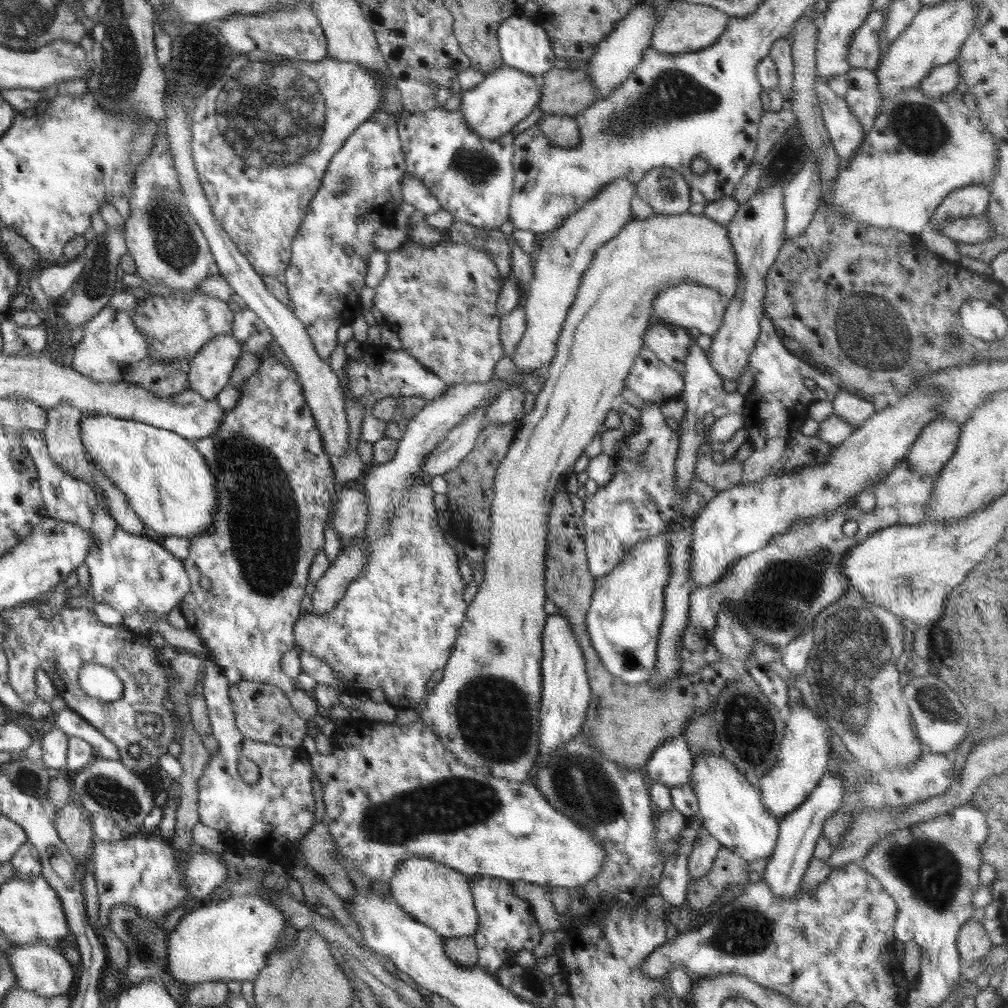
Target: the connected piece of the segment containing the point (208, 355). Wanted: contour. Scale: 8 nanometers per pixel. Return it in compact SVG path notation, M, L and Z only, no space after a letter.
M230 335L216 336L204 344L189 362L187 375L190 389L206 400L215 400L217 394L229 385L229 379L242 350Z

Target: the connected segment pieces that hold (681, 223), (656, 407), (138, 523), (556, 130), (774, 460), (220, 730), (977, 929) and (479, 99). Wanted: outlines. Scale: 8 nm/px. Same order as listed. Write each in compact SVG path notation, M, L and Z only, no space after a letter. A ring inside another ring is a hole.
M688 212L675 215L656 215L644 220L632 220L626 224L624 228L612 239L604 243L597 251L595 251L590 266L586 269L580 285L578 285L578 292L572 307L566 314L566 319L562 326L557 344L556 352L552 358L551 364L546 367L546 381L540 392L536 395L536 402L533 410L526 414L520 421L520 428L514 438L513 444L509 446L508 450L501 459L500 466L496 470L494 476L494 484L492 484L492 504L490 506L491 512L491 528L490 528L490 544L485 549L484 556L484 582L479 586L474 600L468 605L465 612L464 622L460 626L458 638L451 650L446 666L443 668L442 680L436 683L433 694L428 696L426 702L426 710L420 712L420 721L426 727L432 729L438 735L440 743L444 745L446 750L453 752L460 762L470 766L476 772L480 772L490 778L500 778L512 781L524 782L527 781L530 775L530 770L536 764L538 758L538 744L540 744L540 700L542 692L542 635L544 634L544 625L546 625L547 613L544 611L544 602L547 598L546 590L544 590L544 569L546 569L546 552L548 552L548 513L552 507L552 497L556 491L556 485L560 483L562 474L571 470L577 458L584 452L586 447L590 445L594 436L601 432L606 414L609 410L614 408L620 399L620 394L624 388L624 381L628 377L630 368L637 356L640 354L640 349L644 347L643 333L653 321L653 301L658 297L658 293L662 292L664 288L676 286L682 283L698 283L716 289L723 297L723 304L728 306L730 300L736 293L736 285L738 285L738 264L736 264L736 256L728 238L728 232L721 224L710 220L708 216L693 215Z
M654 400L646 401L640 410L640 431L628 436L630 446L627 448L634 454L642 454L642 457L618 457L612 480L583 502L581 517L585 526L587 565L594 581L612 571L624 555L628 555L630 547L669 529L674 516L680 512L695 520L719 492L696 475L692 477L686 493L676 491L676 454L680 449L681 436L668 427L661 404Z
M89 463L89 466L91 467L92 478L98 484L98 488L104 490L106 500L108 500L108 510L119 523L120 528L133 535L144 535L143 532L146 526L134 510L130 509L128 497L100 469L92 467L92 463Z
M544 114L535 123L552 146L574 147L580 143L578 124L568 115Z
M763 316L760 322L760 333L754 349L749 356L747 367L754 375L754 385L745 397L744 430L748 433L747 442L752 446L752 454L743 462L740 484L752 484L774 474L796 473L800 468L824 464L832 456L833 446L816 436L804 436L801 427L808 419L808 410L816 401L831 401L840 390L839 379L821 367L803 362L784 347L781 335L773 320ZM804 379L812 379L815 389L809 390Z
M208 660L204 674L199 691L207 704L212 734L218 740L218 750L210 754L212 758L198 780L199 822L222 834L226 850L236 850L240 854L255 851L268 862L274 861L285 866L292 864L296 858L300 858L294 843L316 824L311 755L301 748L275 744L266 747L260 741L247 739L235 724L228 696L229 683L223 668ZM241 763L258 766L260 776L256 784L243 781L238 770Z
M972 919L960 928L957 948L963 968L972 966L972 964L978 963L979 959L987 956L992 948L992 942L988 938L983 924Z
M503 64L498 70L487 74L480 84L463 91L460 111L472 131L480 137L494 140L511 132L534 108L538 107L542 97L541 82L541 76L530 75L516 67Z

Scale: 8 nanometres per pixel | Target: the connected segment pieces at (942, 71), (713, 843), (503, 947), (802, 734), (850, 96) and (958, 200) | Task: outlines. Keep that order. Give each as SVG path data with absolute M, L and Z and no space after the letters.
M954 60L948 64L934 67L920 81L919 86L927 97L933 98L933 100L945 100L946 95L954 91L960 81L960 65Z
M699 824L698 835L692 844L691 854L688 858L689 880L700 879L710 870L722 846L715 837L702 824Z
M484 875L470 876L467 880L479 917L474 934L478 948L477 965L496 975L502 964L511 964L522 952L533 951L540 944L542 933L536 926L533 907L513 890L509 880Z
M805 701L790 707L784 736L780 744L780 754L772 770L768 770L760 781L762 803L772 813L777 822L793 812L814 791L826 773L830 759L830 738L832 732L822 713L814 714Z
M851 68L845 77L849 82L849 89L843 100L867 135L872 130L875 118L880 114L883 102L877 88L875 71L868 68Z
M968 184L968 186L958 188L936 207L930 217L929 226L932 232L940 234L940 230L950 220L986 213L989 200L990 190L984 184Z

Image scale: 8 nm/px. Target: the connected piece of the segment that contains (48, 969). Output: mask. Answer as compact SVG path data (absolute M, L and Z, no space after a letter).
M46 944L16 945L8 952L8 963L11 964L18 977L18 987L38 996L49 998L66 995L74 980L72 964L59 948L46 946Z

